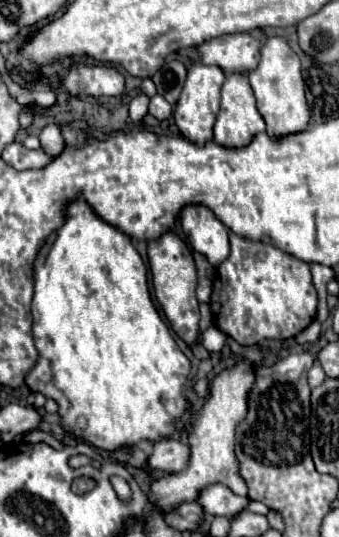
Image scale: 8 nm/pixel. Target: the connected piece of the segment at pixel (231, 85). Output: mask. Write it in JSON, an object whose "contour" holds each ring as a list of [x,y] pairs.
{"contour":[[[227,75],[221,87],[221,111],[215,123],[215,143],[243,147],[255,133],[265,131],[265,121],[255,107],[255,95],[245,75]]]}

